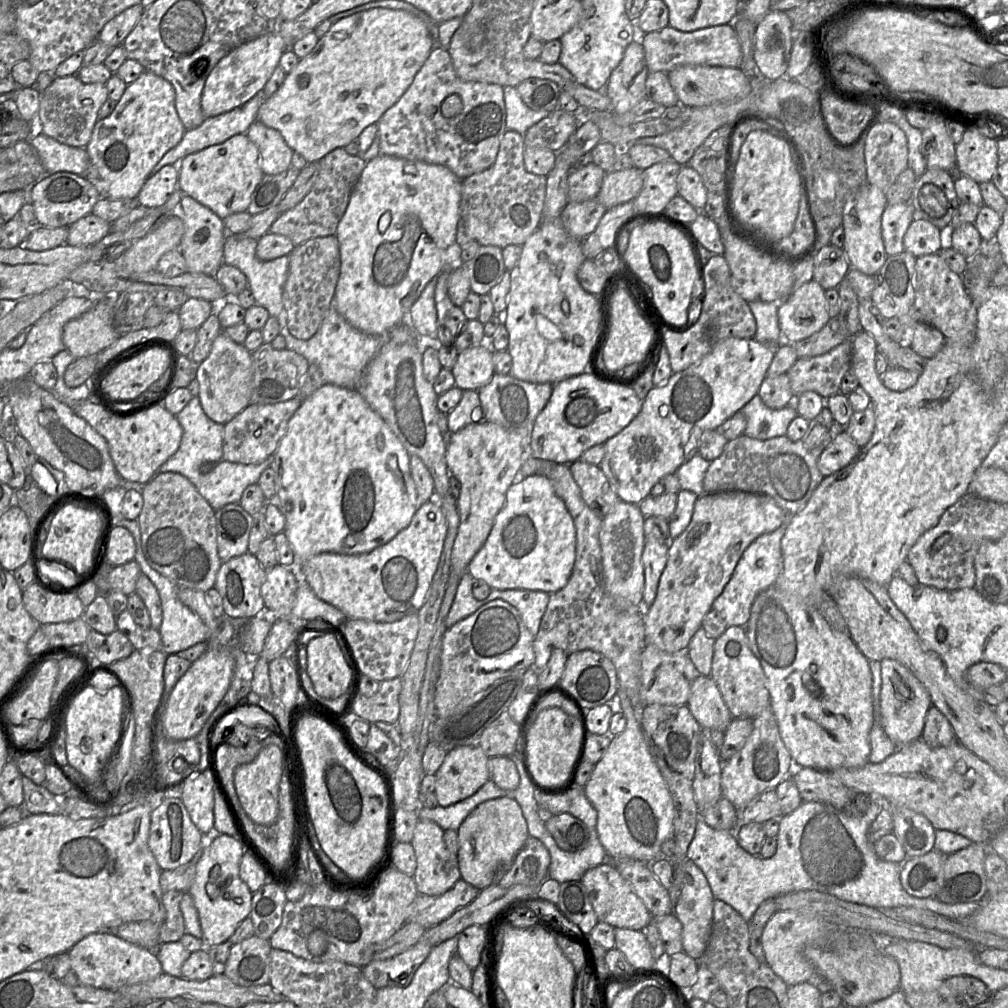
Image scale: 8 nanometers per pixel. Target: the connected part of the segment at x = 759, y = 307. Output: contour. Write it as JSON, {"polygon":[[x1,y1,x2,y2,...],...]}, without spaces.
{"polygon":[[782,301,748,302,750,311,756,321,756,333,754,340,766,345,780,345,782,333,778,323,778,308]]}

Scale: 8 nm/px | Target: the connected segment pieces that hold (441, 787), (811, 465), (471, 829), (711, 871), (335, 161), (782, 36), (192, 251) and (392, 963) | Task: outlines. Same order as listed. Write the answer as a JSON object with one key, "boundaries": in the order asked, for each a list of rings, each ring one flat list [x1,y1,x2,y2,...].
{"boundaries":[[[478,745,449,752,435,773,438,805,447,807,475,794,488,780,489,757]],[[831,430,819,446,808,449,803,441,792,441,785,435,757,440,742,434,728,441,721,455,710,463,703,478,704,491,764,494,772,497,789,516,792,516,804,508,823,480,824,476,817,467,817,461,833,438,834,430]],[[511,796,479,804,462,822,458,833,458,866,461,879,479,891,495,883,495,873,502,865,512,865,529,837,522,809]],[[871,796,872,802,865,814,859,817,849,816,832,805,823,802,802,802,793,812,781,816,777,838,777,850,770,858,762,858,745,851,737,842,733,831,712,828,699,818,692,842,687,851,691,859,704,873,712,890,714,899,724,901,750,922,757,908,766,899,802,890,816,890,831,894,839,899,867,905,873,908,893,908,899,906,929,909,941,905,964,905,964,903,946,904,935,897,914,897,908,894,900,882,902,864,884,861,879,858,873,844,868,841,868,831,883,808,887,806,881,797]],[[343,147,334,149,318,162,319,173,311,190,296,206,281,213,269,229,273,234,289,237,295,246,310,239,336,235,353,187,367,163,358,155,349,155]],[[771,9,756,23,754,60,758,74,768,81,786,77,793,45,793,24,784,11]],[[188,195,182,196,178,213,184,221,184,233,177,249,186,261,188,272,203,273,215,277,216,271,223,264,226,239,223,219]],[[420,939,417,944,392,958,371,961,362,967,364,977,376,988,406,987,425,961,433,946]]]}

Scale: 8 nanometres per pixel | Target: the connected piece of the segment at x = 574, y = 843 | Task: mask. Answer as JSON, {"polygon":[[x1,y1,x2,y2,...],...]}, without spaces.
{"polygon":[[569,813,546,816,545,827,564,851,579,852,588,844,587,826]]}

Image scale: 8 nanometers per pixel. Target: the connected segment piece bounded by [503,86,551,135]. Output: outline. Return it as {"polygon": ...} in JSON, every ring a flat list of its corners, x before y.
{"polygon":[[503,87,506,109,505,126,507,130,522,135,534,124,547,117,551,112,536,111,528,107,520,97,516,87]]}

